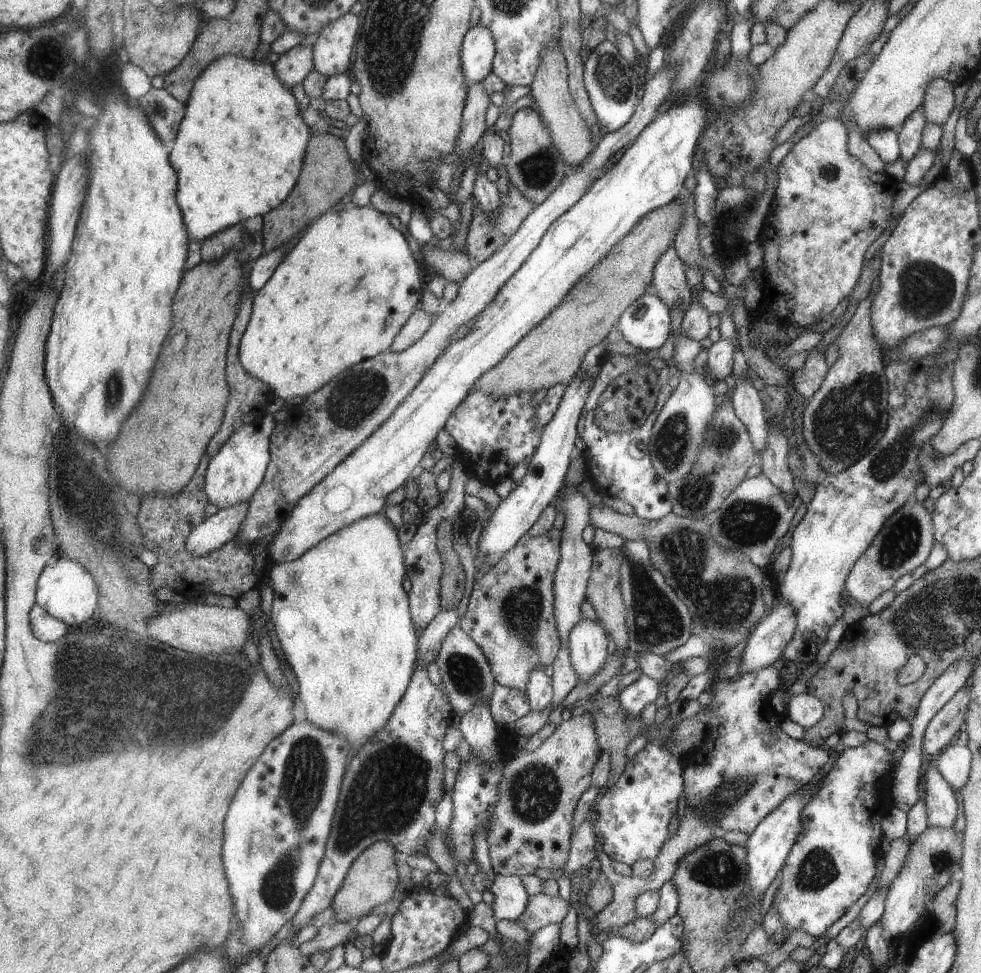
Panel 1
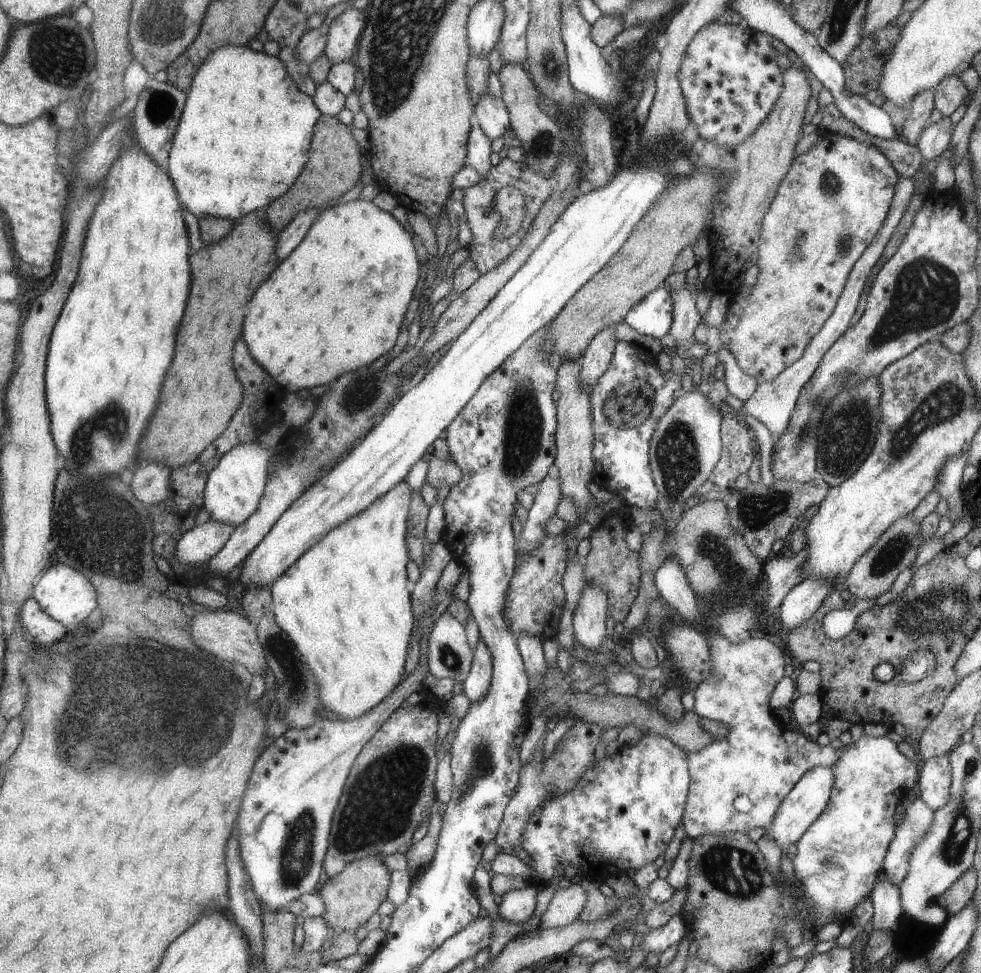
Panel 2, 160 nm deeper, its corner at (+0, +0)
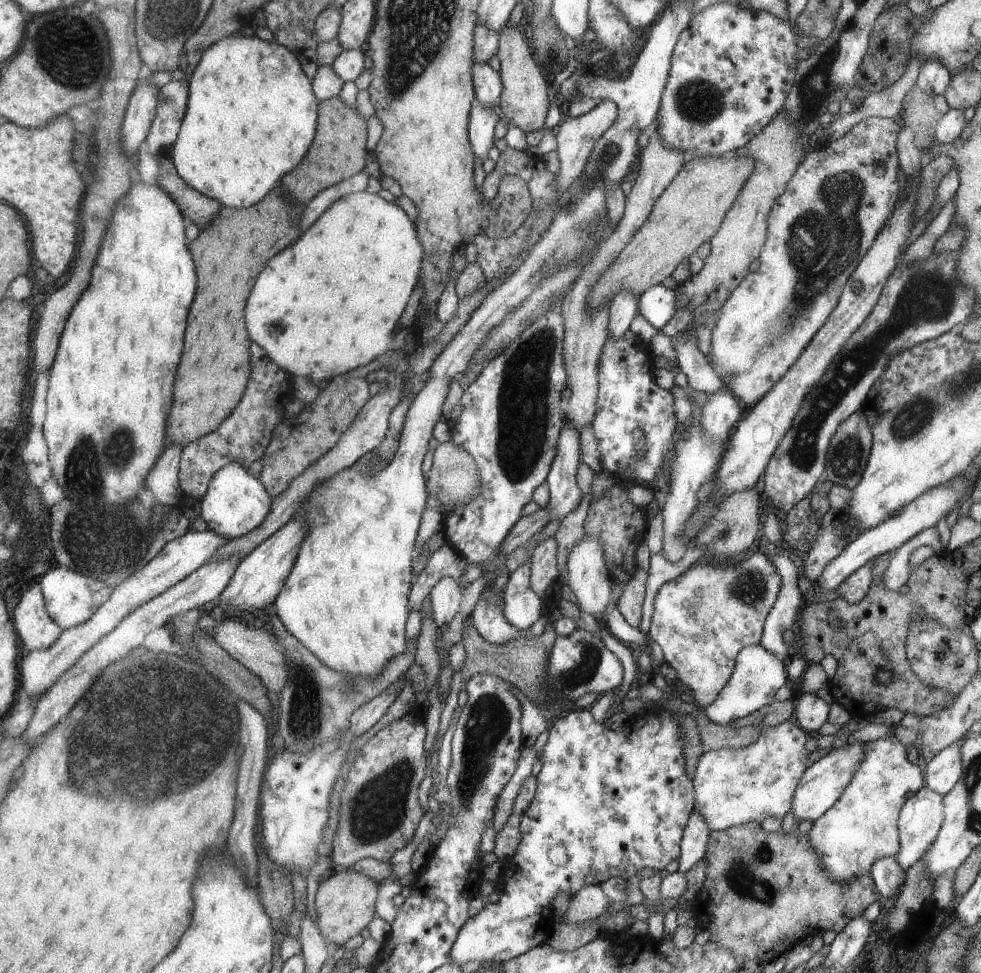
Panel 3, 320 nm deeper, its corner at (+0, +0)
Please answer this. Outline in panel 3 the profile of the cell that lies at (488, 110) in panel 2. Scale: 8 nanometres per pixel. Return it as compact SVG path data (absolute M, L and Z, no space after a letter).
M487 61L474 62L473 66L475 96L479 102L494 104L497 107L497 98L502 92L500 72L491 68Z

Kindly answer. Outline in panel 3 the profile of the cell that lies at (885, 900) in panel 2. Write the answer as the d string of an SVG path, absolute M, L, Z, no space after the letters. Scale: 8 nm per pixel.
M888 856L875 860L869 871L882 903L886 903L885 899L889 898L890 904L895 898L895 890L900 889L904 882L904 870L894 856Z

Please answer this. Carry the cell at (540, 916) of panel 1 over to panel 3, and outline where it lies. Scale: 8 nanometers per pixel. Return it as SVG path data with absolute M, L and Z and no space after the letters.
M599 885L581 887L572 897L563 915L563 921L553 917L556 922L563 924L580 923L587 919L604 917L605 908L610 900Z

